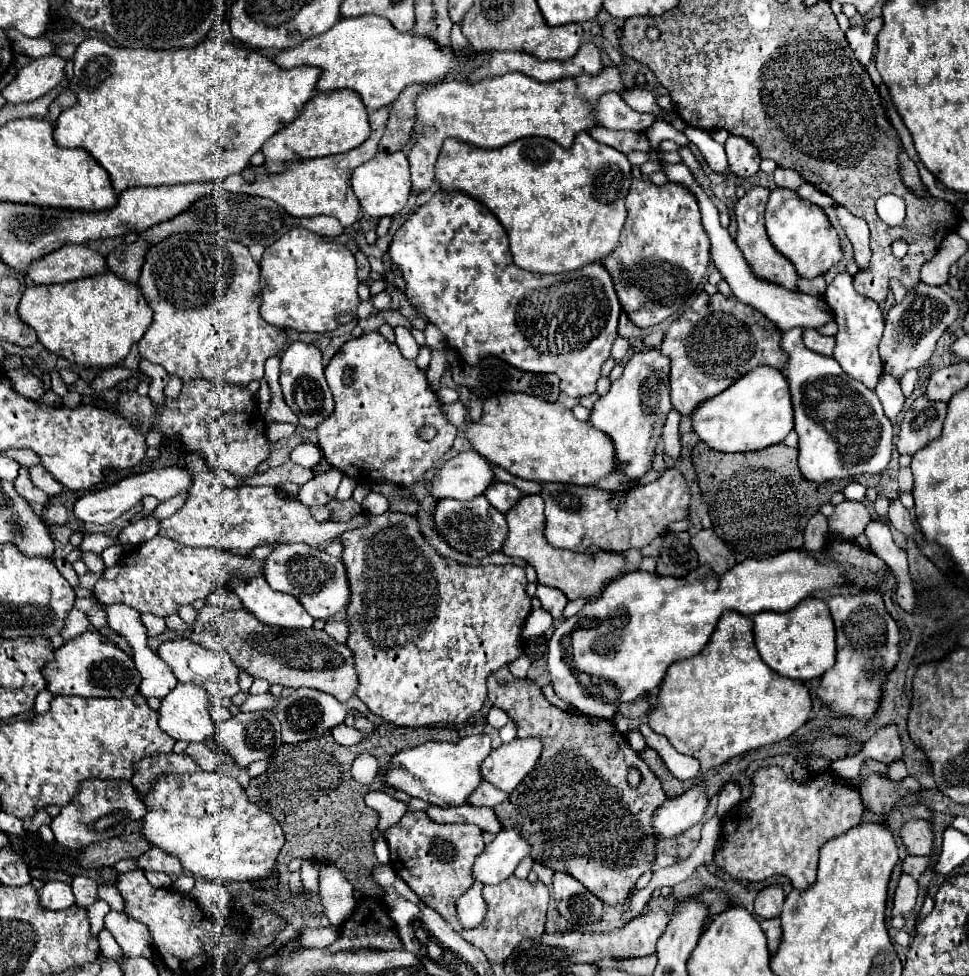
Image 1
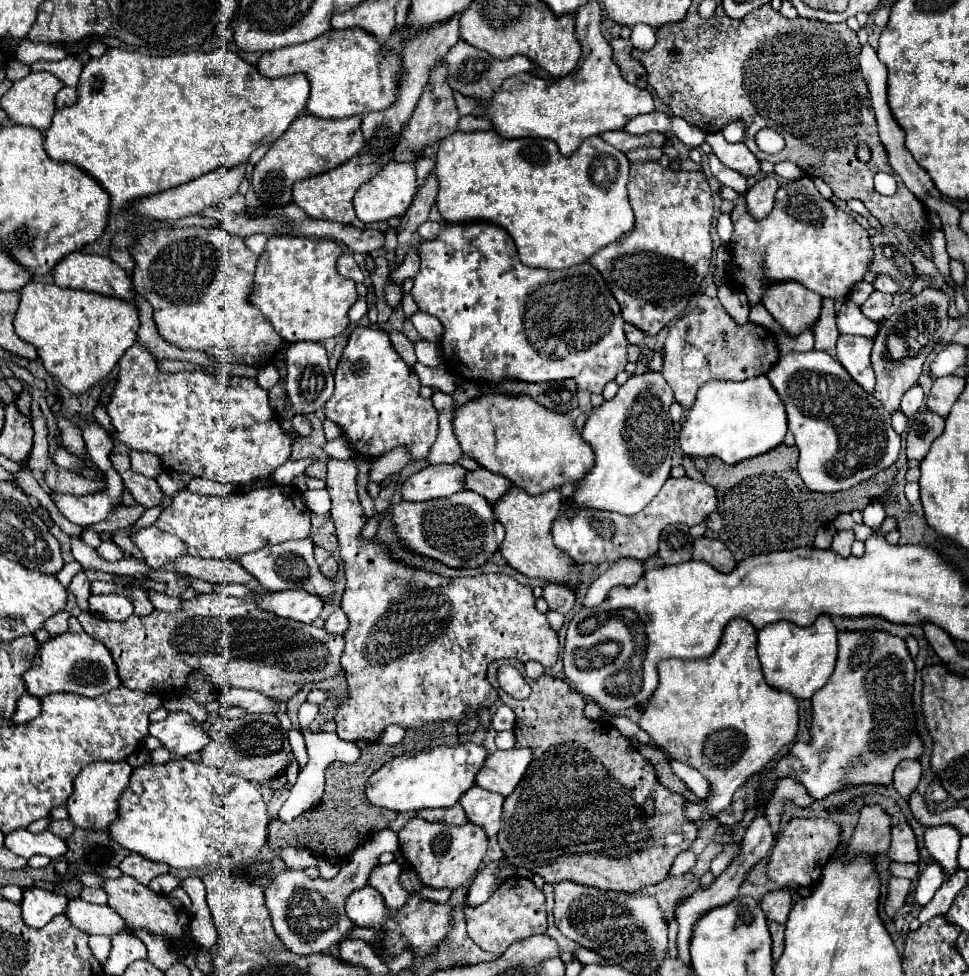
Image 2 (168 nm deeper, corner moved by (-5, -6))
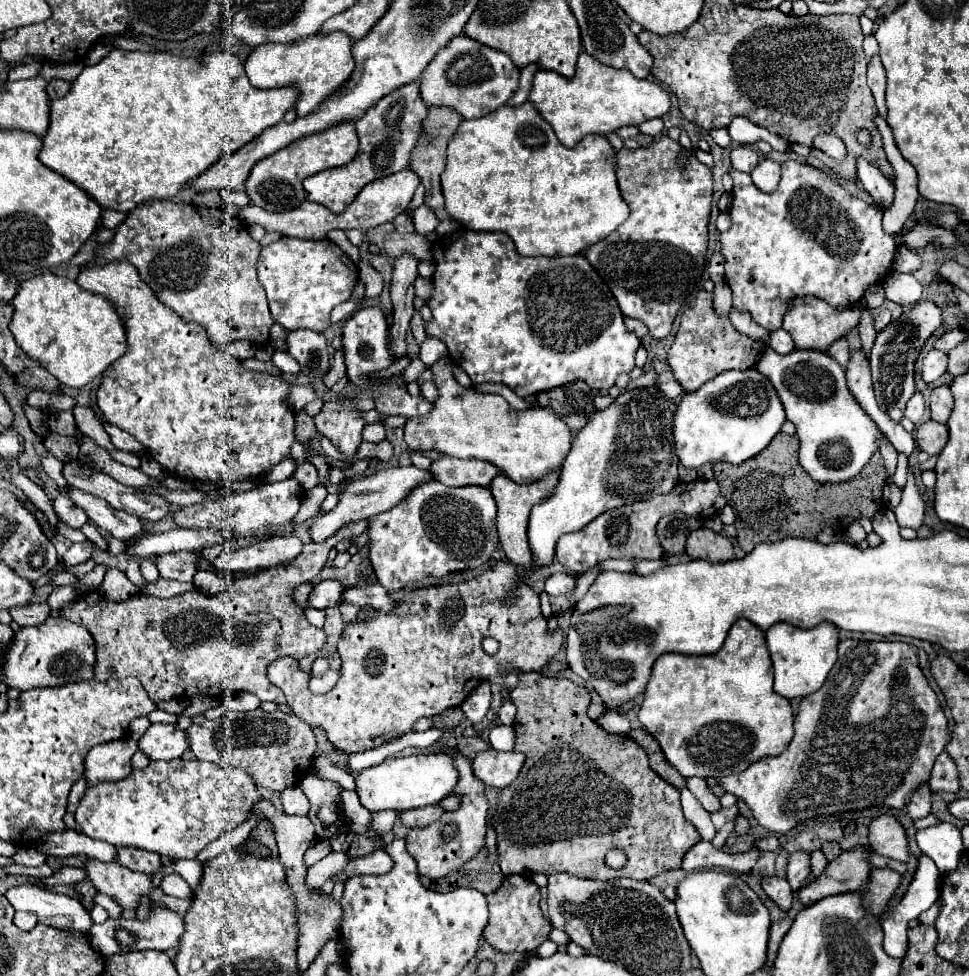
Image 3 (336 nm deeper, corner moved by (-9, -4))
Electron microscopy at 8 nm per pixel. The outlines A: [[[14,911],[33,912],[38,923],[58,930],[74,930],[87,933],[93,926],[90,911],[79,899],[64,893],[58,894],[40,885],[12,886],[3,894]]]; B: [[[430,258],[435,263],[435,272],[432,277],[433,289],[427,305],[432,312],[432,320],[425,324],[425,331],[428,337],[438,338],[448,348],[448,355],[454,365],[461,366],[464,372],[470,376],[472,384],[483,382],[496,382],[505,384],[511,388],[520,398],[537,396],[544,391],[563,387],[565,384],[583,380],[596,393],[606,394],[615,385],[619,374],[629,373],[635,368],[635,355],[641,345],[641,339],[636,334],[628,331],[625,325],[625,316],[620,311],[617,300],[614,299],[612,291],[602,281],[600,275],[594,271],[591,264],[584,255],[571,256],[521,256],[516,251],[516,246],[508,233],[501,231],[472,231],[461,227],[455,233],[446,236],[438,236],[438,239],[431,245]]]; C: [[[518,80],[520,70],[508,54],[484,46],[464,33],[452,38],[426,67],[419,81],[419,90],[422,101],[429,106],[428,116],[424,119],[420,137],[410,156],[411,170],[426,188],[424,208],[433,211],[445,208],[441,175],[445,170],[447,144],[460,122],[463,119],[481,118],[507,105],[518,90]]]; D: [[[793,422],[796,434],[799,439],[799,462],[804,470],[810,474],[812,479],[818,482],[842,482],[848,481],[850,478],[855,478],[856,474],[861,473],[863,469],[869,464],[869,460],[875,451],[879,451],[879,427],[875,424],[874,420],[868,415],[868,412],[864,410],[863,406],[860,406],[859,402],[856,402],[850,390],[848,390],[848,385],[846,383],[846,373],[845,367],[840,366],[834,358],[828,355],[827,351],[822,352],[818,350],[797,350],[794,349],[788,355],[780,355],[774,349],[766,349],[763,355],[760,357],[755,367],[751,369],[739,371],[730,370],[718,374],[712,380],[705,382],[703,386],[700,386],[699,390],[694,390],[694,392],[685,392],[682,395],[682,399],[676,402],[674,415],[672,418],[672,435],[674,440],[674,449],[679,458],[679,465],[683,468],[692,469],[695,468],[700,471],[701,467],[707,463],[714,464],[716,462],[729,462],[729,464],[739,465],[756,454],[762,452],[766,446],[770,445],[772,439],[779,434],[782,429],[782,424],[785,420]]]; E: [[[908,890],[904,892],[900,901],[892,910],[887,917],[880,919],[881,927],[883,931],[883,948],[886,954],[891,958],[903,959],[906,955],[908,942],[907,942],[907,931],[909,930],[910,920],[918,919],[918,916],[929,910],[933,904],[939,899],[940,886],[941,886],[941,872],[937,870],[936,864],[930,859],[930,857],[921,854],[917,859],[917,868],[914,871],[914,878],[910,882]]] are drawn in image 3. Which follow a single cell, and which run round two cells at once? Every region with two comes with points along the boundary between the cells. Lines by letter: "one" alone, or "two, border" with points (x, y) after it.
A: one
B: one
C: two, border (429, 107), (450, 107), (462, 119)
D: two, border (754, 368), (771, 383), (783, 407), (786, 418)
E: one

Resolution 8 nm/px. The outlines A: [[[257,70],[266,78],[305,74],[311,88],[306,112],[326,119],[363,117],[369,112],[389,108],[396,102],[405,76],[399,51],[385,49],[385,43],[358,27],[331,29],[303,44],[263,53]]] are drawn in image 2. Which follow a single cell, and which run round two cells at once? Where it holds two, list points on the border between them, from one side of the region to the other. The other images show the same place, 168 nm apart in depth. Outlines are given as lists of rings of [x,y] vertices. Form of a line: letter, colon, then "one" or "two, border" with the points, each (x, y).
A: one

